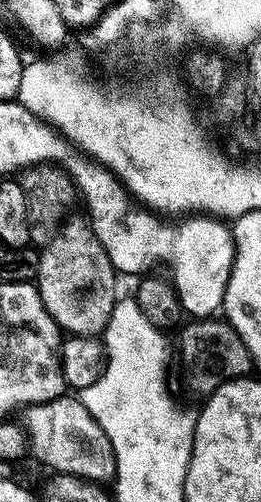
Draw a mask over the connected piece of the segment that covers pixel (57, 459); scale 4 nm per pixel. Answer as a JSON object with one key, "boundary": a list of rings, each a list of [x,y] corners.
{"boundary":[[[78,397],[67,398],[33,403],[23,411],[21,426],[27,433],[30,454],[35,454],[45,466],[52,467],[52,472],[60,475],[75,475],[100,485],[110,484],[116,474],[115,453],[105,429]]]}

